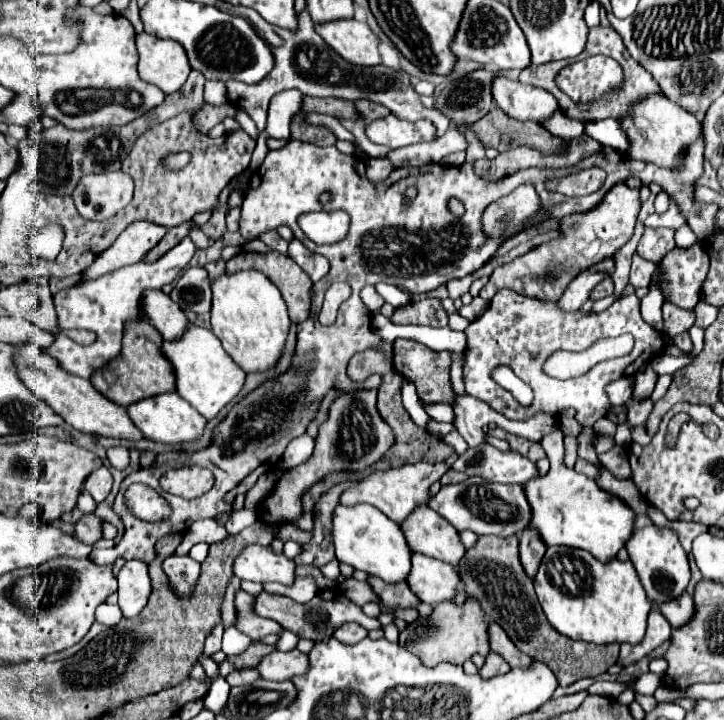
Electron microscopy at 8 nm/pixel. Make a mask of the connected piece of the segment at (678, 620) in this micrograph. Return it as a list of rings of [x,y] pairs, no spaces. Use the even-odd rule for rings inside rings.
[[[684,591],[678,599],[672,599],[668,603],[660,603],[660,605],[654,603],[654,609],[658,609],[670,621],[672,627],[680,627],[690,621],[694,613],[694,601],[692,601],[692,595]]]

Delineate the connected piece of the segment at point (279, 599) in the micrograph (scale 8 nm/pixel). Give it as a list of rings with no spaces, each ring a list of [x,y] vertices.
[[[340,587],[324,589],[324,591],[320,591],[312,601],[308,601],[308,603],[298,603],[298,601],[294,601],[294,599],[290,599],[290,597],[282,597],[282,595],[270,595],[270,593],[266,593],[266,591],[258,593],[254,599],[256,599],[256,603],[254,603],[252,609],[254,609],[256,615],[274,619],[274,621],[280,623],[284,629],[296,633],[298,637],[312,639],[312,641],[330,639],[332,633],[334,633],[340,625],[344,625],[344,623],[348,623],[348,621],[360,623],[360,625],[366,627],[368,631],[380,627],[378,619],[372,619],[372,617],[377,618],[381,614],[379,605],[376,603],[367,603],[363,607],[358,607],[356,603],[352,603],[352,601],[340,591]]]

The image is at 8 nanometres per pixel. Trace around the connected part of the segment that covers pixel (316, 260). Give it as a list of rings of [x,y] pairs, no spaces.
[[[294,237],[294,239],[290,241],[290,245],[288,245],[288,257],[292,257],[292,259],[300,265],[300,269],[302,269],[314,283],[320,281],[320,279],[328,273],[328,269],[330,269],[326,257],[312,253],[312,251],[306,249],[304,243],[300,243],[296,237]]]

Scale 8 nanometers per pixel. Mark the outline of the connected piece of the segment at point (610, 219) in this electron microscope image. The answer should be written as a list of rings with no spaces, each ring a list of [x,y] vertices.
[[[616,183],[594,209],[560,219],[560,235],[556,239],[516,257],[512,263],[496,267],[490,275],[490,281],[480,291],[480,297],[490,301],[496,291],[512,289],[532,299],[558,301],[570,281],[574,281],[582,271],[604,259],[612,259],[624,247],[624,243],[634,233],[640,207],[640,187],[630,189],[626,183]]]

